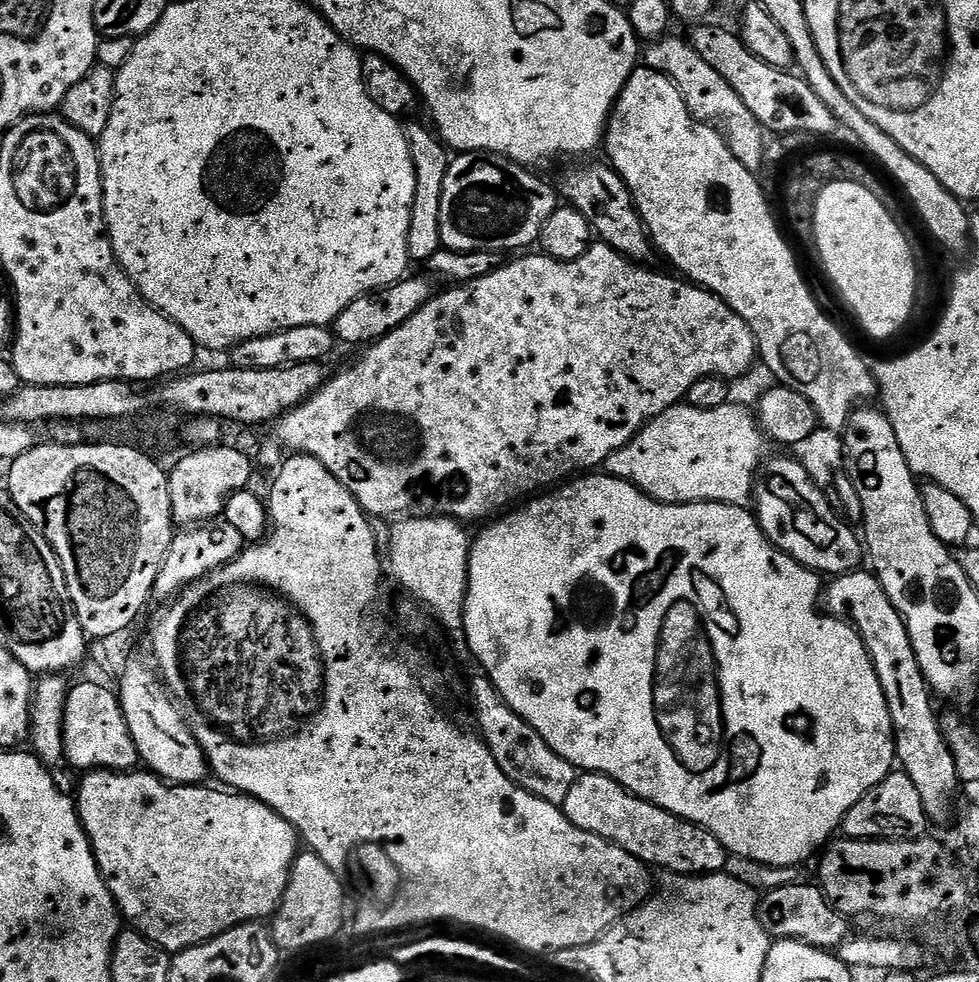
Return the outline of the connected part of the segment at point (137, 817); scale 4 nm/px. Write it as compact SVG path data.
M92 770L85 776L88 777L80 784L78 811L80 821L84 823L88 841L92 844L92 853L96 855L98 866L108 881L108 889L112 892L112 897L116 899L116 907L119 908L121 917L127 923L129 920L132 923L129 925L140 935L145 936L152 944L158 945L169 954L184 952L188 948L205 944L207 940L213 940L215 936L222 935L226 930L237 928L239 924L267 921L280 907L284 891L288 889L288 879L292 876L293 867L302 848L302 840L296 828L290 826L290 822L286 822L286 818L282 818L270 806L235 790L169 784L167 780L161 780L159 776L147 770L129 770L126 772Z

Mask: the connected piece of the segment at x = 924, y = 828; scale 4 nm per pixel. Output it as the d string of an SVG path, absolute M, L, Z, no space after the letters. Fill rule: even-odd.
M893 770L844 815L842 832L850 840L923 840L929 835L930 821L914 782L902 770Z

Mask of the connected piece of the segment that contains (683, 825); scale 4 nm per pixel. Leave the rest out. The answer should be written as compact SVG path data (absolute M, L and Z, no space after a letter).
M600 772L577 775L562 807L566 818L574 822L574 826L590 834L598 834L604 840L611 840L645 866L665 868L668 872L676 872L672 874L677 877L709 876L711 872L727 869L730 854L712 832L640 800Z

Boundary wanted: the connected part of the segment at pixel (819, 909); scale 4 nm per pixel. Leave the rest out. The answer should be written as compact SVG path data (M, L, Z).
M797 882L778 886L774 890L763 893L757 899L756 914L758 922L762 924L762 930L766 930L766 934L771 936L773 941L797 940L806 946L836 950L839 949L842 941L847 940L850 936L850 930L848 930L849 917L843 916L824 897L824 891L815 883Z

